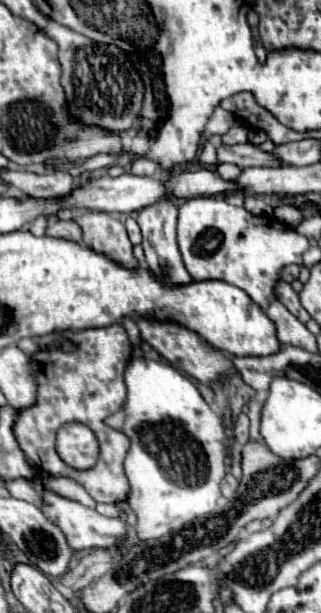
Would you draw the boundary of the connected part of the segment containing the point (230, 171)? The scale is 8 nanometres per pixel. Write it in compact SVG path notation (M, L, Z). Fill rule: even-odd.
M217 163L217 169L215 169L223 179L235 179L241 169L237 165L229 165L229 163Z

